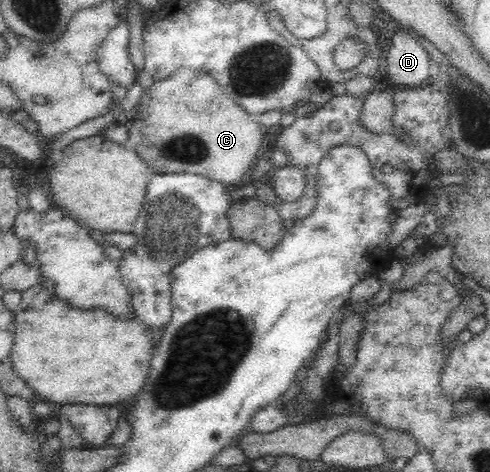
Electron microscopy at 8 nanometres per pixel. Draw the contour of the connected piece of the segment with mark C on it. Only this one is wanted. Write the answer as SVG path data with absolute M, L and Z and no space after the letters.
M188 68L177 69L170 77L154 82L122 123L128 129L128 145L157 174L198 173L224 186L241 184L244 175L257 161L264 128L239 103L234 103L221 85L208 73Z

